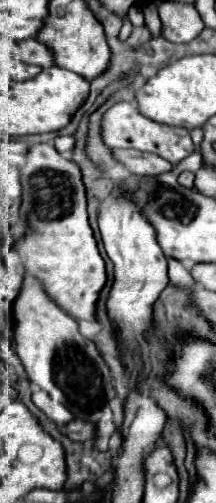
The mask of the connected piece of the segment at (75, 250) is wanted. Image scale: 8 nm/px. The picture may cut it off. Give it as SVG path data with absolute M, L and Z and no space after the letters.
M50 143L34 145L28 151L26 167L22 167L22 187L24 187L22 211L28 219L30 233L22 241L22 245L18 245L16 249L20 253L24 271L38 277L42 281L46 293L66 313L70 313L76 319L96 321L96 303L98 303L100 291L104 289L104 283L106 283L106 267L104 267L104 259L100 257L92 227L88 223L88 201L86 201L86 187L82 181L80 167L74 161L62 157Z

